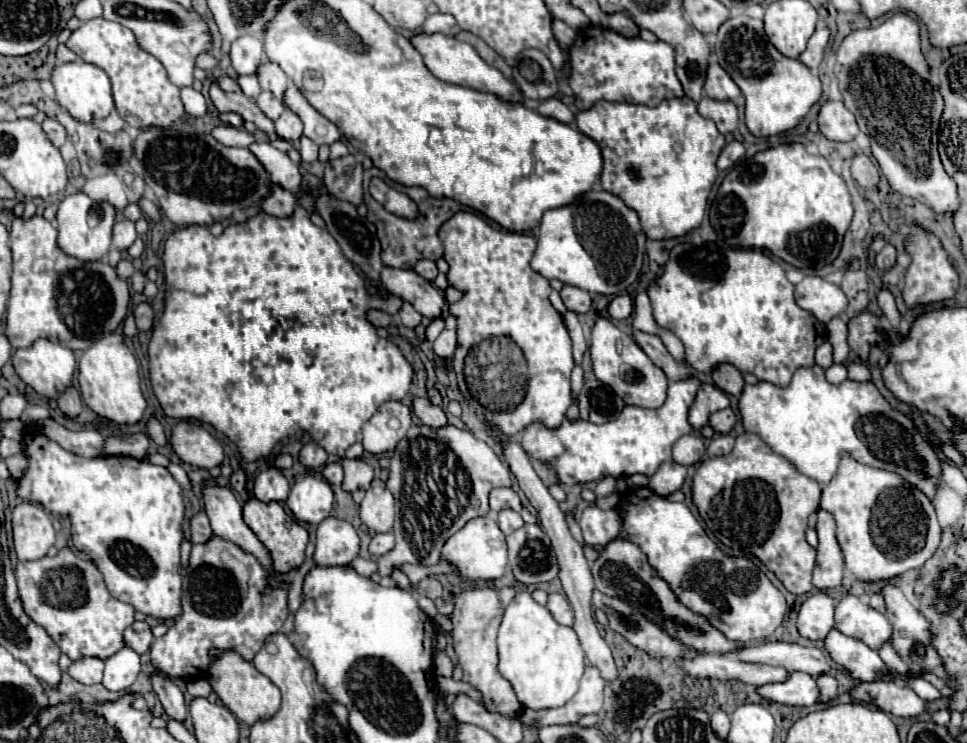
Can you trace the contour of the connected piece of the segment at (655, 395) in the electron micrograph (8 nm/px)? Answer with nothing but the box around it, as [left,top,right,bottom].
[590,317,668,409]

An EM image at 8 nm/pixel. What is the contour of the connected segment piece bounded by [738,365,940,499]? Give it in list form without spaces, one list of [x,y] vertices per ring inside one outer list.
[[[820,365],[800,367],[792,375],[792,381],[786,387],[778,387],[768,381],[758,381],[756,385],[744,385],[738,397],[738,409],[742,417],[742,425],[748,433],[756,433],[770,449],[782,457],[786,457],[802,475],[826,485],[830,477],[834,477],[838,469],[838,457],[842,451],[848,451],[856,461],[864,465],[874,465],[892,473],[898,473],[914,487],[922,489],[930,499],[934,499],[936,483],[940,477],[940,457],[934,447],[930,447],[928,437],[914,429],[914,423],[894,409],[874,387],[874,383],[858,383],[844,381],[840,385],[832,385],[824,377],[824,369]]]

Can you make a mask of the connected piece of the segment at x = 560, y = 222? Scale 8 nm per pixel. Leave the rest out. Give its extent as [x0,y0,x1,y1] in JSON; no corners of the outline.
[530,191,646,295]

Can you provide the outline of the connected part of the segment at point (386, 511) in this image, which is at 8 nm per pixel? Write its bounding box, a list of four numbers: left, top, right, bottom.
[360,479,394,533]

